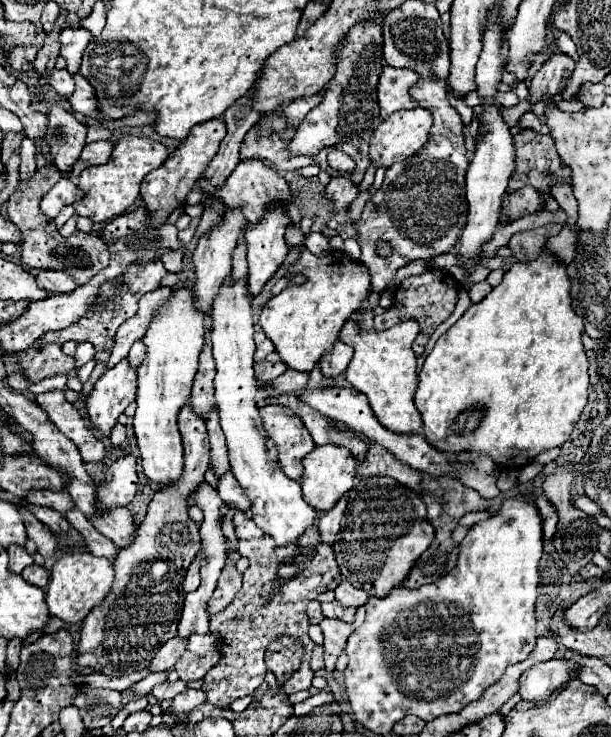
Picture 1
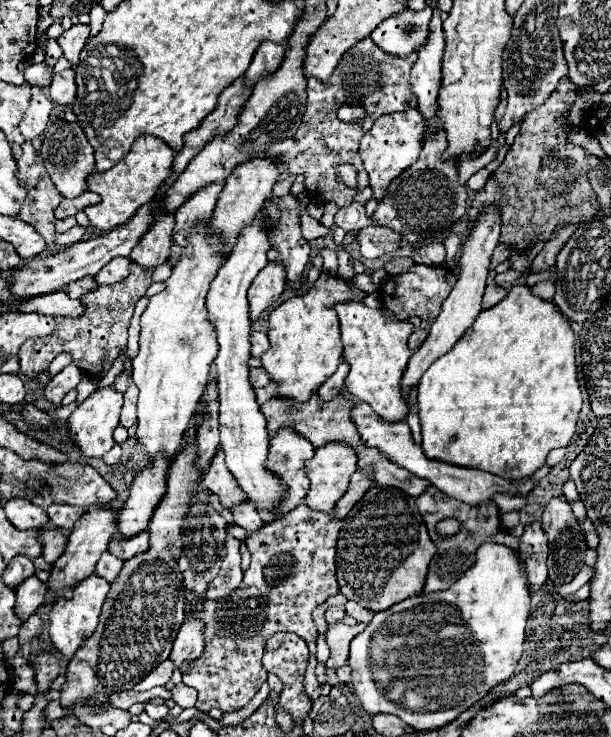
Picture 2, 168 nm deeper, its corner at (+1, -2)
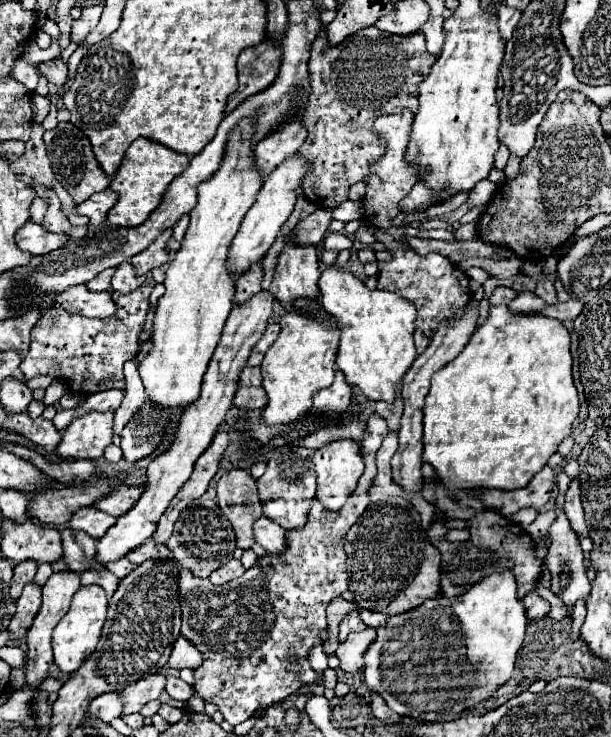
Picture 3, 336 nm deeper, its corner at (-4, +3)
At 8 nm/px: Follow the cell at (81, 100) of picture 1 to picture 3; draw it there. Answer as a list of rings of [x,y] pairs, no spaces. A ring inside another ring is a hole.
[[[63,59],[49,61],[49,63],[39,63],[39,65],[35,65],[35,69],[39,71],[39,75],[43,75],[53,85],[61,87],[61,85],[67,83],[67,63]]]

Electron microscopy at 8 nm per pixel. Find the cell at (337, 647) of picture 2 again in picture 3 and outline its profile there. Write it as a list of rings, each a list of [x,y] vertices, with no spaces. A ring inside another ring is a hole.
[[[367,627],[365,631],[359,631],[359,633],[351,633],[347,637],[347,641],[341,643],[339,649],[337,649],[341,669],[349,671],[349,673],[363,671],[363,667],[365,667],[363,655],[369,649],[369,645],[375,641],[375,637],[377,637],[377,633],[371,627]]]

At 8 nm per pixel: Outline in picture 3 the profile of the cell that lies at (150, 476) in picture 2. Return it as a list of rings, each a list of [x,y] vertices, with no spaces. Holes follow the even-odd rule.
[[[261,291],[259,295],[253,295],[247,303],[243,303],[243,307],[233,307],[233,311],[225,323],[219,347],[215,349],[215,355],[213,355],[213,359],[207,367],[207,373],[203,377],[199,399],[193,401],[185,409],[185,413],[181,415],[181,423],[179,423],[179,429],[175,433],[175,441],[169,447],[169,451],[159,455],[147,467],[147,485],[145,485],[145,491],[143,491],[139,503],[135,503],[135,507],[131,511],[127,511],[127,515],[121,515],[117,519],[115,527],[111,527],[99,539],[97,555],[95,555],[99,565],[107,565],[111,561],[119,561],[119,559],[127,557],[129,551],[143,545],[155,533],[159,517],[163,515],[163,511],[167,509],[171,499],[177,495],[177,491],[183,487],[183,483],[189,479],[195,461],[211,445],[219,425],[225,421],[225,413],[231,409],[231,401],[237,391],[239,375],[241,375],[243,367],[247,365],[247,359],[249,359],[255,343],[261,339],[261,335],[267,327],[267,319],[273,311],[273,301],[275,299],[271,299],[271,293]]]

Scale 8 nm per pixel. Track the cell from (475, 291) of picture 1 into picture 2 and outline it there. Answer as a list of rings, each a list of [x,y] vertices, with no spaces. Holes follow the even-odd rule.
[[[490,284],[486,290],[484,290],[484,296],[482,296],[482,306],[484,308],[492,308],[494,304],[500,302],[500,298],[506,294],[506,290],[498,284]]]

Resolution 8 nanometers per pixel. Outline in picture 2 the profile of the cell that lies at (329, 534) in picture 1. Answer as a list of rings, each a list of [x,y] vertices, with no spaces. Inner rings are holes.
[[[356,470],[354,476],[352,476],[352,480],[350,480],[348,492],[338,500],[338,504],[334,506],[332,514],[334,514],[336,518],[344,518],[344,516],[352,510],[352,506],[364,496],[364,492],[366,492],[372,484],[374,484],[374,480],[372,480],[372,474],[370,474],[370,472]]]

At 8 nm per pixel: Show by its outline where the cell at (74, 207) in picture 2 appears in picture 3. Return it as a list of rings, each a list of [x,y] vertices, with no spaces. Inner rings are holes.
[[[107,189],[103,193],[95,193],[91,195],[85,203],[81,203],[77,207],[79,215],[87,215],[91,225],[101,225],[107,217],[107,213],[111,211],[111,207],[117,203],[119,195],[113,191],[113,189]]]

